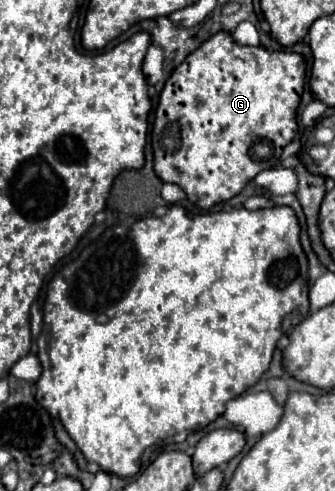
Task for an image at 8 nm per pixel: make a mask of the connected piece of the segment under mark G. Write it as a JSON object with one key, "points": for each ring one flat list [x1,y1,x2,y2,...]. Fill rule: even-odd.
{"points":[[218,32,202,42,168,78,160,92,154,128,160,134,168,122,180,122,182,146,180,150,154,150,154,172,164,182,178,184,186,196,200,208,208,210,214,204,226,202,262,170,278,164,282,148,298,134,298,106,304,92,306,60,296,52,268,50,264,46,240,46,232,34],[256,140,270,140,274,154,270,160,256,160,250,156,250,146]]}

